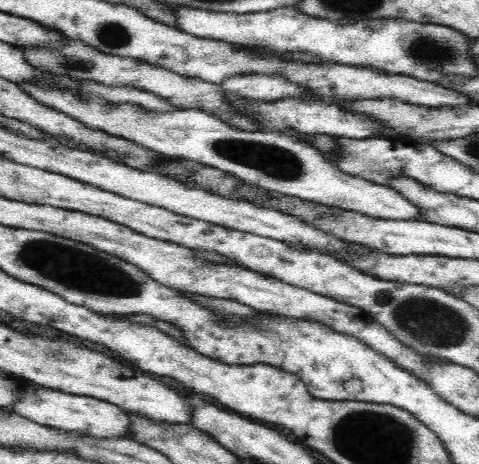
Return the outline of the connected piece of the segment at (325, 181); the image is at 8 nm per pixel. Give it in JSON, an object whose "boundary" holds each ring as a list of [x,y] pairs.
{"boundary":[[[29,82],[18,85],[39,103],[45,103],[79,123],[93,129],[103,129],[144,145],[170,159],[182,158],[214,167],[237,177],[245,183],[254,183],[282,196],[291,196],[315,202],[330,208],[355,211],[375,219],[409,221],[423,220],[422,211],[391,187],[374,184],[363,178],[343,173],[327,161],[312,141],[302,141],[294,135],[281,132],[245,131],[229,126],[223,120],[198,110],[179,110],[169,115],[144,113],[131,104],[103,104],[101,100],[83,102],[71,90],[49,90]]]}

